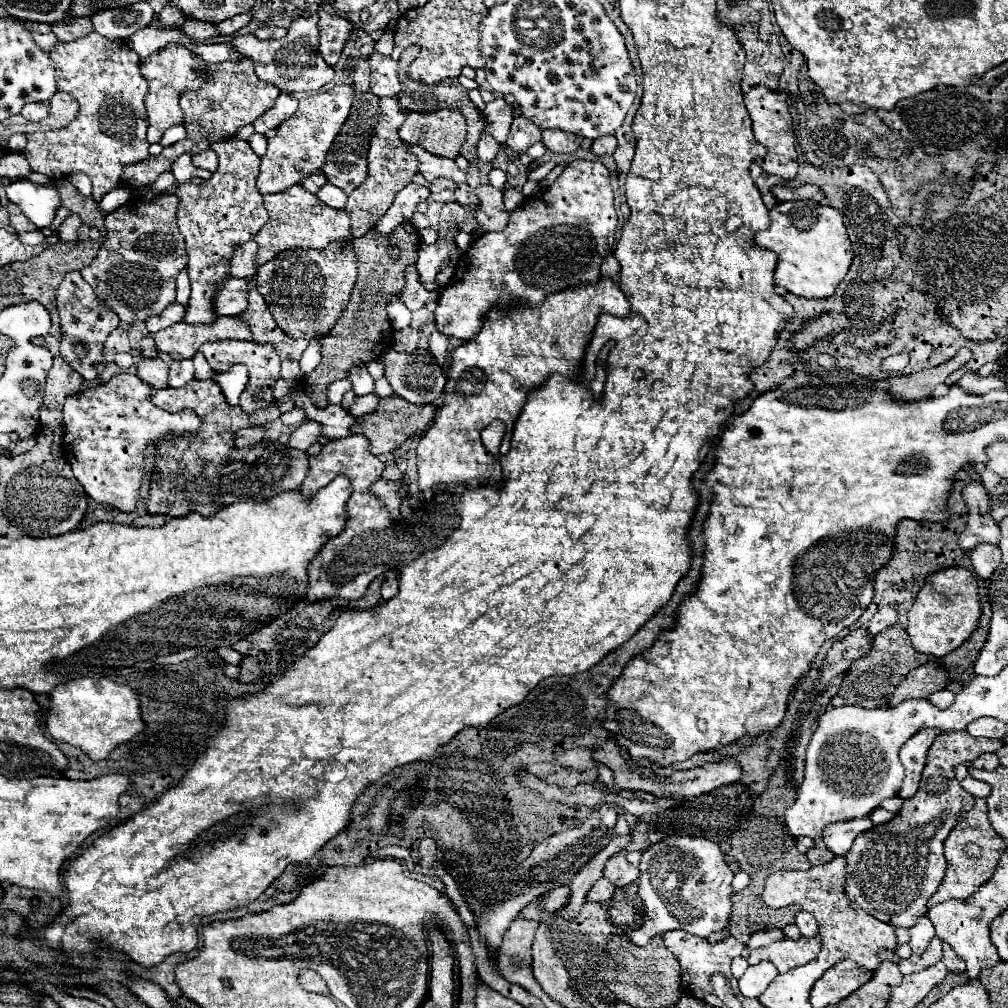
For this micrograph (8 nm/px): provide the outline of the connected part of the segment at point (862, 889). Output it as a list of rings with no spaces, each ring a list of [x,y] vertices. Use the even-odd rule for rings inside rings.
[[[967,730],[941,732],[933,740],[917,794],[903,802],[893,820],[857,836],[851,850],[843,854],[847,860],[843,892],[853,904],[891,926],[911,928],[917,918],[925,916],[925,904],[937,892],[945,874],[945,836],[975,800],[955,780],[955,766],[973,762],[985,752],[997,752],[1001,746],[1001,740],[973,738]]]

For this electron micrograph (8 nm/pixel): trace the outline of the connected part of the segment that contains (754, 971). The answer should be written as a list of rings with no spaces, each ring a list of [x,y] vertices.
[[[769,962],[749,966],[747,972],[739,978],[739,990],[747,998],[759,998],[765,992],[767,984],[773,982],[773,978],[777,974],[779,974],[777,968],[773,964],[769,964]]]

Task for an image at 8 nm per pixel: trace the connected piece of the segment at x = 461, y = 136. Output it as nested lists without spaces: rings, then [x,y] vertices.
[[[455,108],[437,112],[409,112],[399,136],[407,144],[419,144],[427,152],[443,158],[455,158],[465,142],[465,118]]]

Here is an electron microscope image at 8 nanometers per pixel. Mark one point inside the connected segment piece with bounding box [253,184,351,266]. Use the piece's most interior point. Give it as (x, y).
(296, 218)

